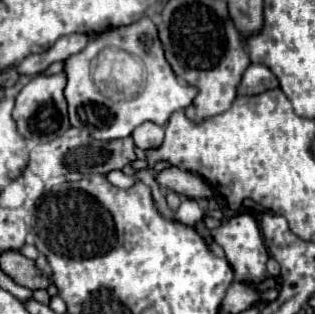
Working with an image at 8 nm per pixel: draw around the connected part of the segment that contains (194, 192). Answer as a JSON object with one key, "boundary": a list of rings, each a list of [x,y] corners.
{"boundary":[[[167,167],[155,175],[155,181],[161,187],[167,187],[179,195],[199,199],[199,197],[211,197],[209,185],[195,173],[181,171],[179,167]]]}

